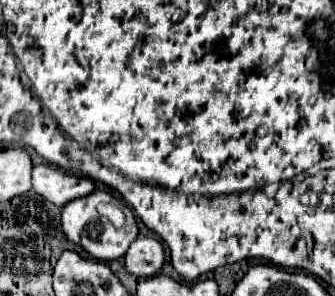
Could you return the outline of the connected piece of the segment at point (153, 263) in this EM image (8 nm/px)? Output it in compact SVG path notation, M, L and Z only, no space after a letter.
M136 238L126 252L126 268L138 278L154 276L164 264L164 248L156 238Z

